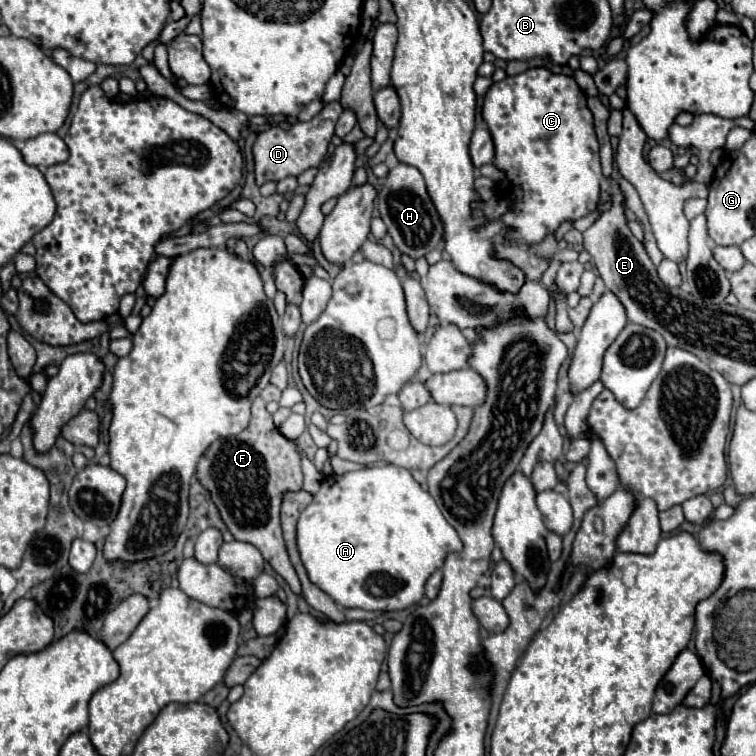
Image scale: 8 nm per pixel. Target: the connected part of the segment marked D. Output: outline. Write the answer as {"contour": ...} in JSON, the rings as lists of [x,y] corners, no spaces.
{"contour":[[[338,101],[325,105],[325,108],[309,122],[297,122],[289,130],[283,128],[269,128],[257,136],[257,142],[253,146],[253,156],[255,156],[255,178],[257,184],[265,184],[267,180],[279,182],[287,176],[299,176],[307,168],[317,168],[325,154],[328,153],[328,146],[334,135],[336,122],[343,112]]]}

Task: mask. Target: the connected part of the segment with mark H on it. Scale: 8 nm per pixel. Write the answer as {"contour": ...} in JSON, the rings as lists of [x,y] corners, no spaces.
{"contour":[[[397,164],[389,176],[387,182],[383,184],[379,192],[379,216],[383,218],[395,246],[403,252],[409,254],[413,260],[425,256],[433,248],[437,248],[443,240],[443,224],[437,216],[437,210],[425,190],[425,180],[421,172],[409,164]]]}

